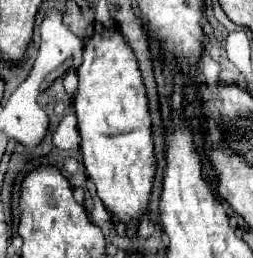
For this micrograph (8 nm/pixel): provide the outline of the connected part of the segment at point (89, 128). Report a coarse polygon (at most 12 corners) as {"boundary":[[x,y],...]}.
{"boundary":[[117,29],[77,67],[81,155],[129,225],[155,177],[137,59]]}

